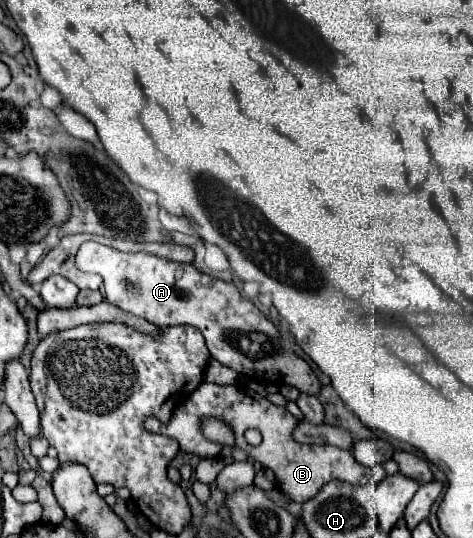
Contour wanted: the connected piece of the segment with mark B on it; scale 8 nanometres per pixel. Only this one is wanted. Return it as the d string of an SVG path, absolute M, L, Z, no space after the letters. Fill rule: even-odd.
M202 382L184 404L180 404L168 424L160 422L154 416L148 416L144 420L144 430L154 432L154 434L164 434L170 438L176 438L180 442L180 450L186 454L194 454L200 458L218 458L226 454L226 448L218 442L208 440L202 434L202 422L204 418L218 418L224 424L228 424L234 432L236 446L248 452L252 460L258 460L264 468L270 468L276 476L276 486L286 492L294 502L306 502L314 498L320 488L330 482L330 480L342 480L350 484L368 484L370 482L370 468L364 464L358 464L354 456L348 450L328 446L328 444L298 444L292 438L292 430L296 426L296 418L284 408L272 404L268 398L250 392L242 386L218 386L210 382ZM248 428L256 428L262 432L262 444L260 446L250 446L244 438L244 432Z

